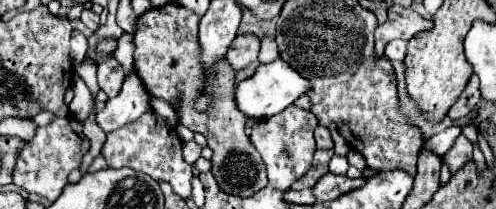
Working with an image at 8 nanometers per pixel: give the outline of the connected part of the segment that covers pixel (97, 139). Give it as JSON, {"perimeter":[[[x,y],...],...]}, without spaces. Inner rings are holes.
{"perimeter":[[[94,109],[92,115],[84,121],[84,135],[90,139],[90,149],[88,149],[88,153],[84,155],[84,159],[82,159],[82,165],[80,165],[82,173],[86,173],[86,169],[90,167],[92,159],[102,151],[102,145],[104,145],[104,141],[106,141],[106,133],[96,125],[94,113],[96,113],[96,109]]]}

